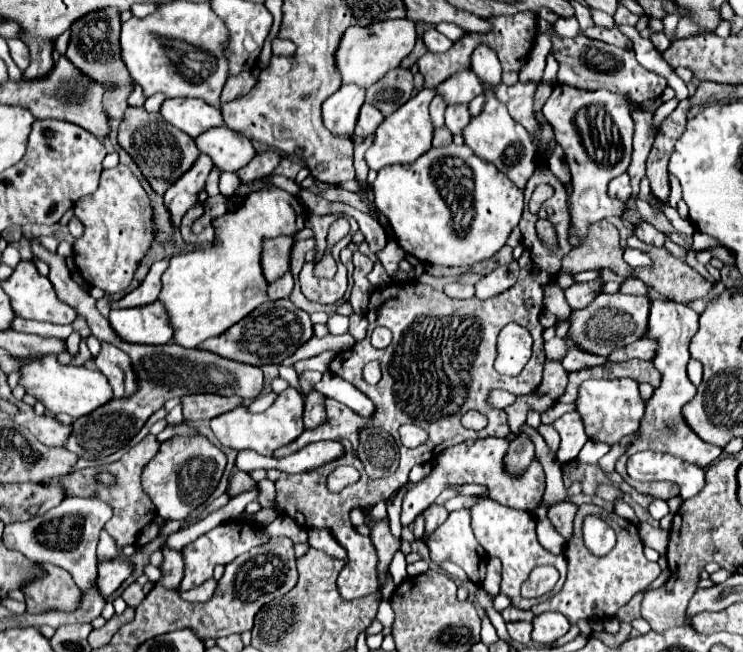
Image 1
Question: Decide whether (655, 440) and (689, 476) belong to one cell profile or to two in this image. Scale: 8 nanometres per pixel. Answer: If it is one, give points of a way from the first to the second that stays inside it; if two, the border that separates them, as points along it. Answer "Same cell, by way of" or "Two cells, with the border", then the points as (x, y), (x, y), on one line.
Two cells, with the border (626, 467), (629, 457), (641, 451), (651, 450), (668, 453), (673, 457), (682, 459), (691, 465), (705, 470)

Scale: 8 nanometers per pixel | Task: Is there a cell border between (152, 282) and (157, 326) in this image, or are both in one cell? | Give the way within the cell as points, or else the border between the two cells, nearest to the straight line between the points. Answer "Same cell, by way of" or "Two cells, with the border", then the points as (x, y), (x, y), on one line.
Two cells, with the border (110, 310), (144, 307), (145, 305), (150, 305), (151, 303), (154, 303), (158, 300)

